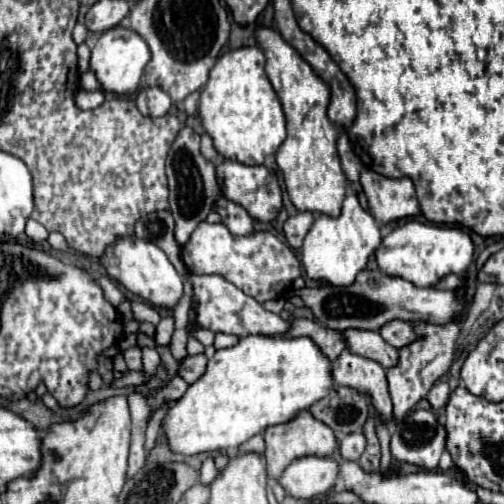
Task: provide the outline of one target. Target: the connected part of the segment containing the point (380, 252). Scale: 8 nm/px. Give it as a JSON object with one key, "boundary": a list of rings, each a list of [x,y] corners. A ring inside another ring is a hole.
{"boundary":[[[408,220],[404,226],[394,228],[376,250],[378,268],[384,274],[400,276],[414,286],[436,286],[448,274],[464,274],[472,262],[474,246],[470,236],[460,228],[422,224]]]}

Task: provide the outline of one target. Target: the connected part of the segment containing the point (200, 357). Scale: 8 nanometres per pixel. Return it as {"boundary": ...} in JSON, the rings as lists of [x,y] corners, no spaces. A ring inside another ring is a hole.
{"boundary":[[[196,354],[196,356],[186,356],[182,362],[180,362],[180,368],[178,368],[178,374],[188,382],[192,384],[194,380],[198,380],[202,374],[204,374],[204,368],[206,368],[206,356],[204,354]]]}

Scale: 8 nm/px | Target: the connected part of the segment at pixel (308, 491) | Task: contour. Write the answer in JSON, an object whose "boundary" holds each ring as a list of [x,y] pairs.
{"boundary":[[[306,456],[294,460],[278,478],[278,484],[286,490],[288,496],[308,500],[318,494],[326,494],[334,486],[336,476],[338,462],[334,458]]]}

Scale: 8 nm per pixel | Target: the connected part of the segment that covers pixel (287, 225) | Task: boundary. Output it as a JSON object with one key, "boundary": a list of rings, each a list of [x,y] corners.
{"boundary":[[[300,212],[296,216],[290,216],[286,222],[284,222],[284,236],[288,240],[288,244],[294,248],[294,250],[300,250],[302,248],[302,240],[304,236],[308,234],[310,226],[314,222],[314,216],[310,212]]]}

